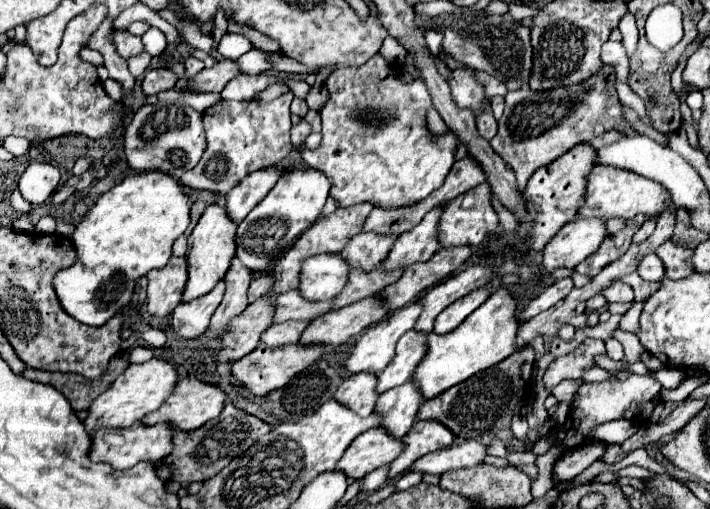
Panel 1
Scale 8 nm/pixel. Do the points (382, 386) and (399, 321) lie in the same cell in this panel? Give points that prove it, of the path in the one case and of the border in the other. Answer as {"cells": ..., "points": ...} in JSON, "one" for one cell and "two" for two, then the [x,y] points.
{"cells":"two","points":[[376,375],[378,372],[383,372],[388,362],[395,356],[395,347],[398,340],[406,332],[414,329]]}

